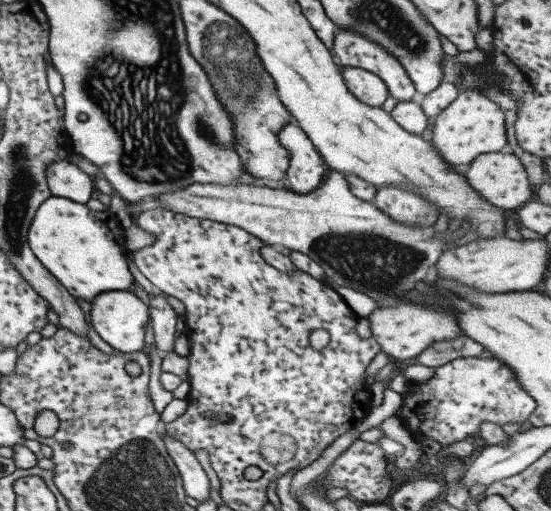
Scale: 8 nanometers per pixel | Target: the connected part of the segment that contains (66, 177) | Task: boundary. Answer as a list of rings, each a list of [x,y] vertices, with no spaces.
[[[66,159],[49,165],[48,185],[52,195],[86,204],[95,190],[94,180],[77,165]]]

